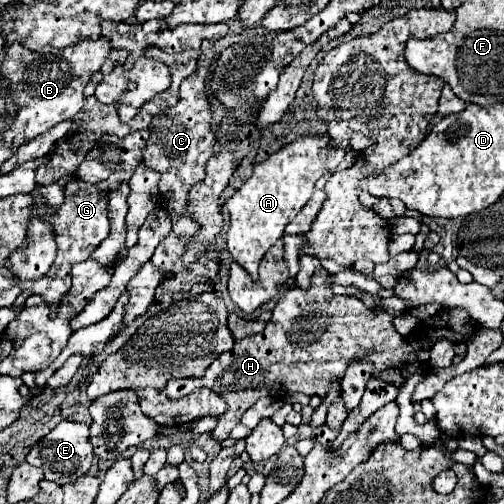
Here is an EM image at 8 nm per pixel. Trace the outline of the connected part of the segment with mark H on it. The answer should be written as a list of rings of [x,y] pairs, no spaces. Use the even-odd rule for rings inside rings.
[[[324,268],[312,276],[308,290],[292,286],[278,300],[270,322],[262,334],[236,342],[228,354],[220,354],[206,374],[198,378],[196,388],[210,388],[220,394],[228,408],[218,418],[210,438],[224,442],[242,414],[262,396],[284,398],[292,392],[326,398],[332,382],[340,382],[354,354],[378,348],[390,350],[402,344],[402,336],[392,326],[392,316],[379,306],[370,310],[358,298],[334,296],[326,280],[332,278]]]

